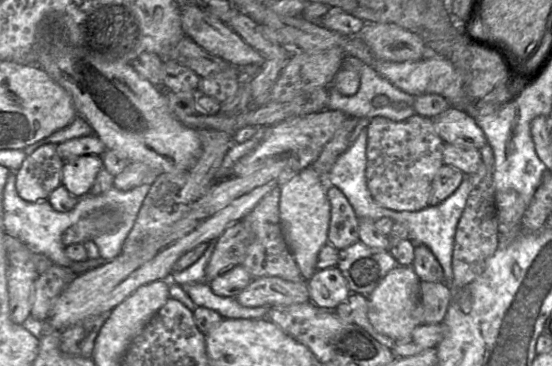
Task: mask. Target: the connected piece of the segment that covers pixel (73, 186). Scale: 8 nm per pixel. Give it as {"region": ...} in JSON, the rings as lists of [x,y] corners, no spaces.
{"region":[[[82,155],[65,162],[61,184],[76,198],[87,195],[99,171],[103,168],[103,158],[98,155]]]}

